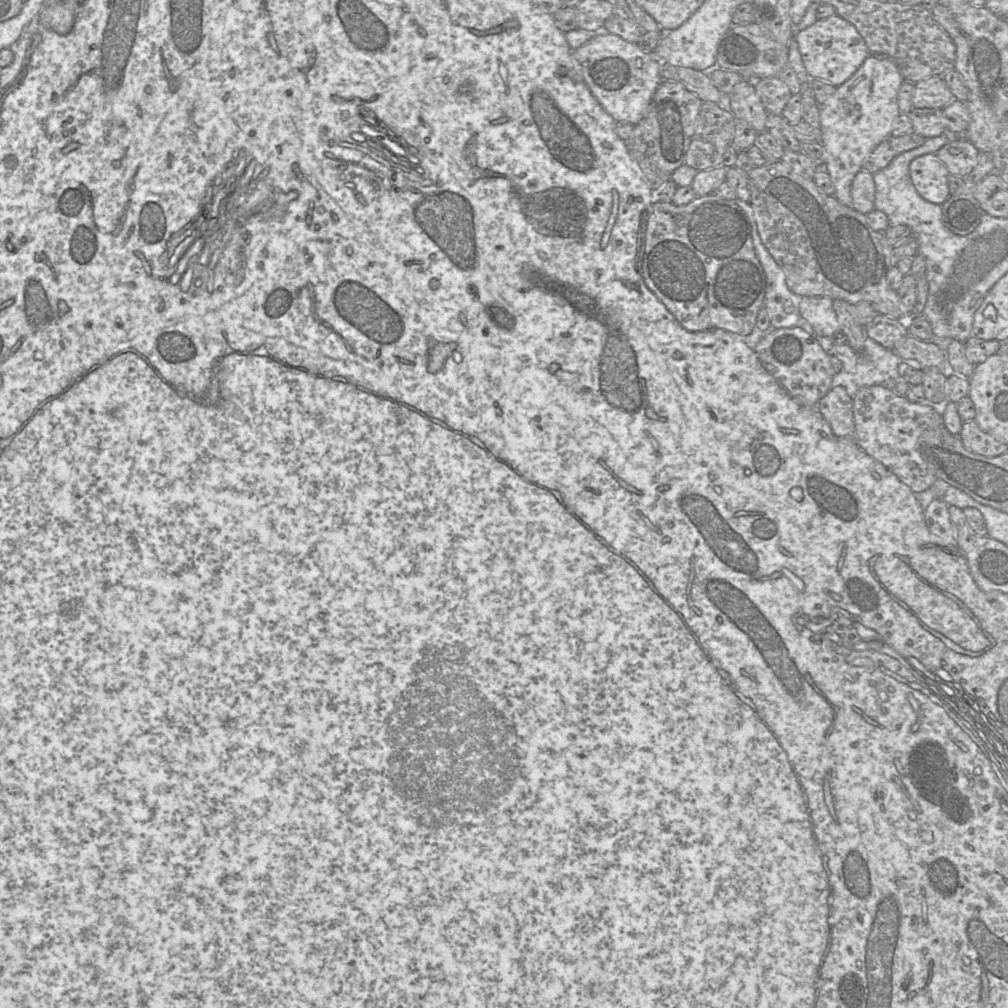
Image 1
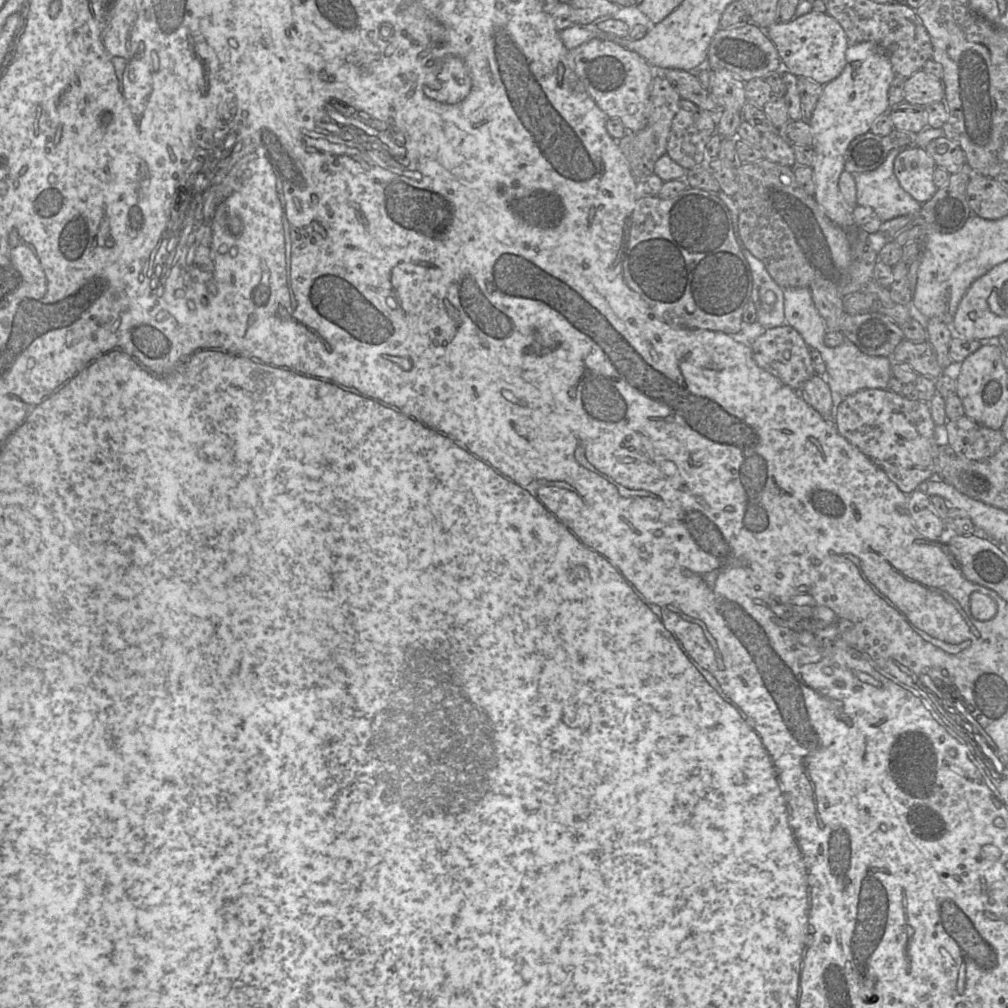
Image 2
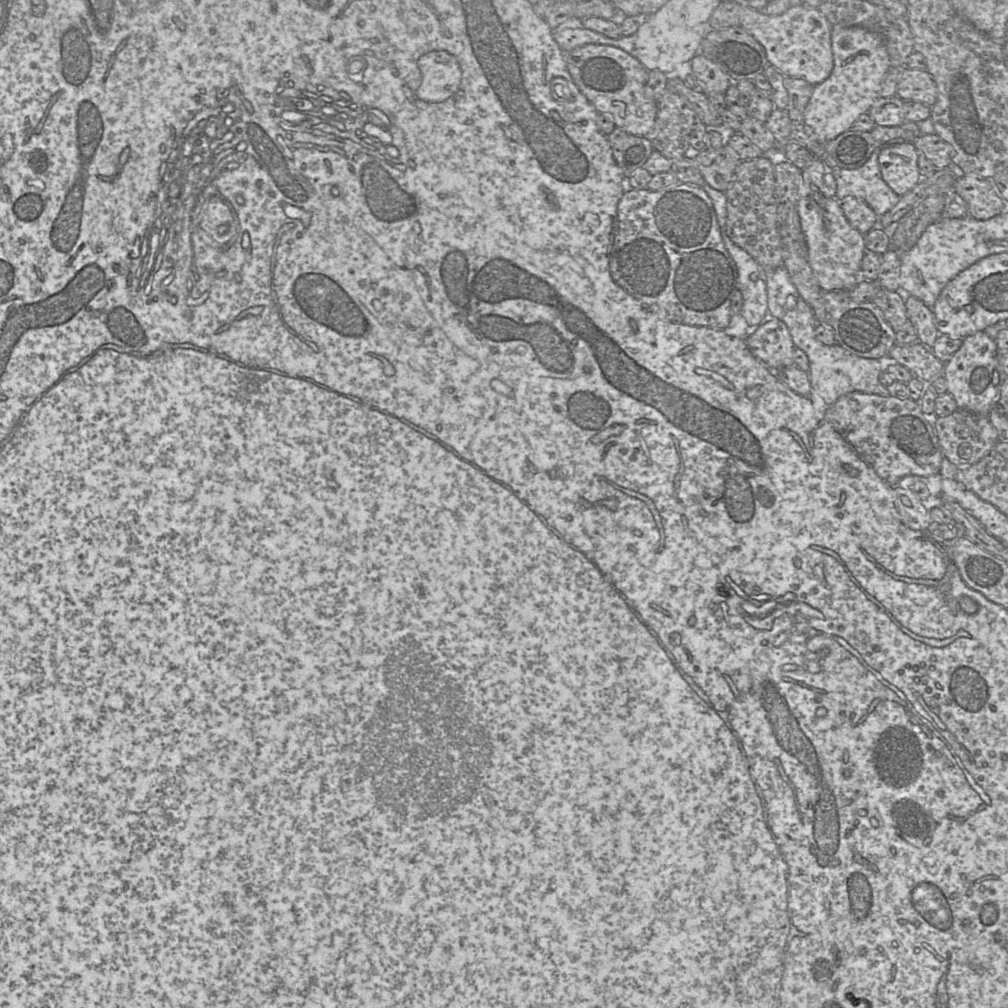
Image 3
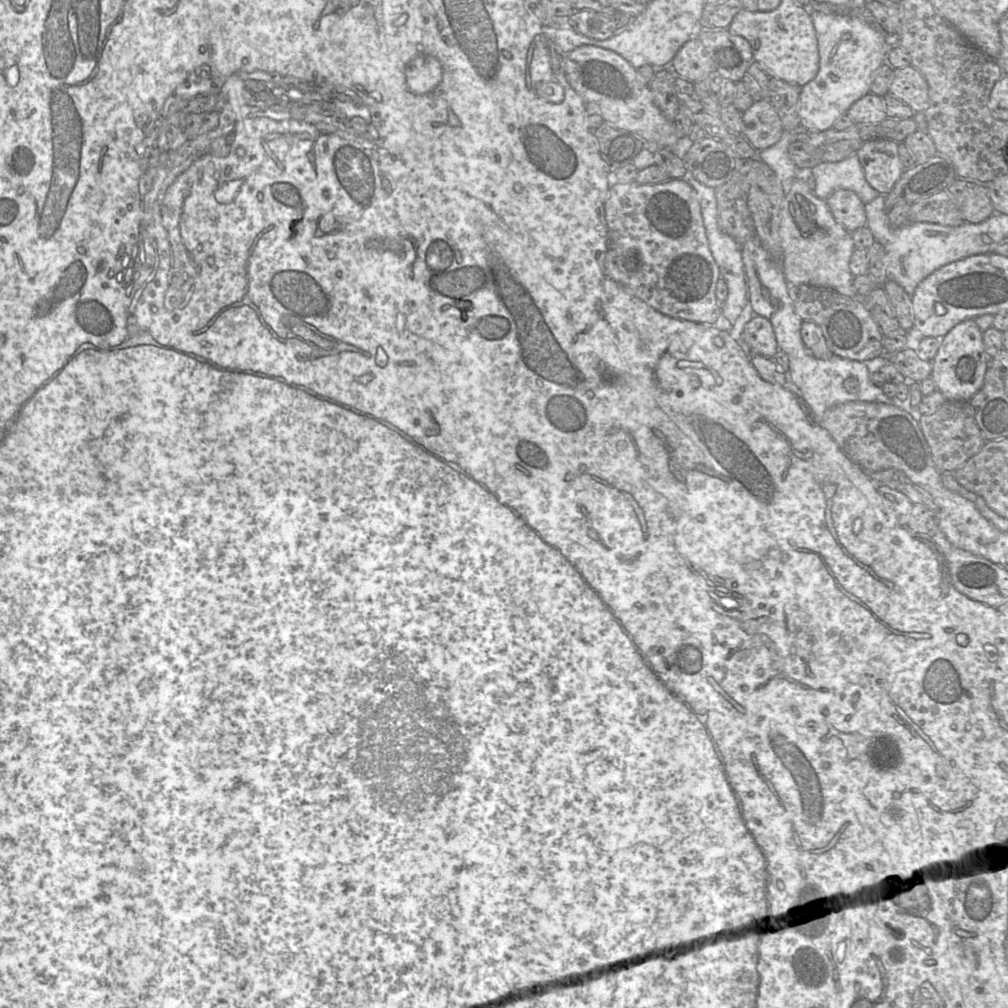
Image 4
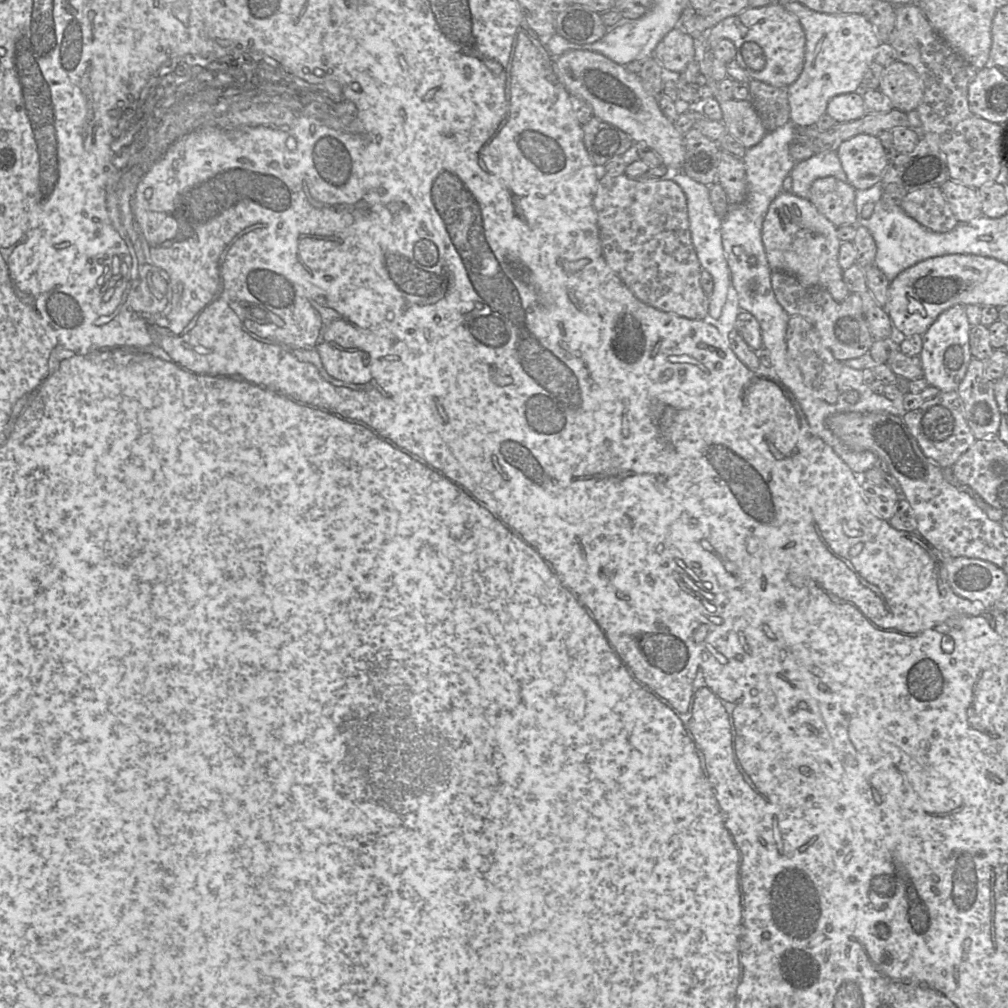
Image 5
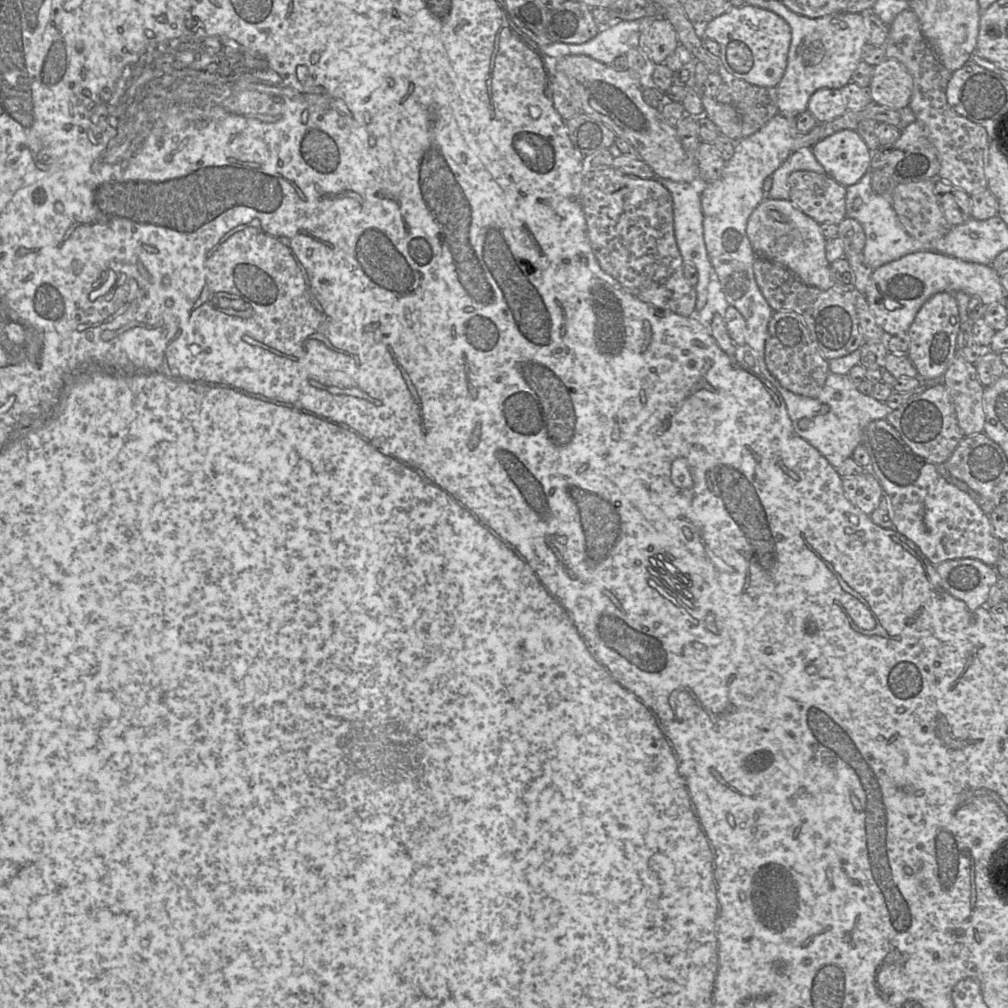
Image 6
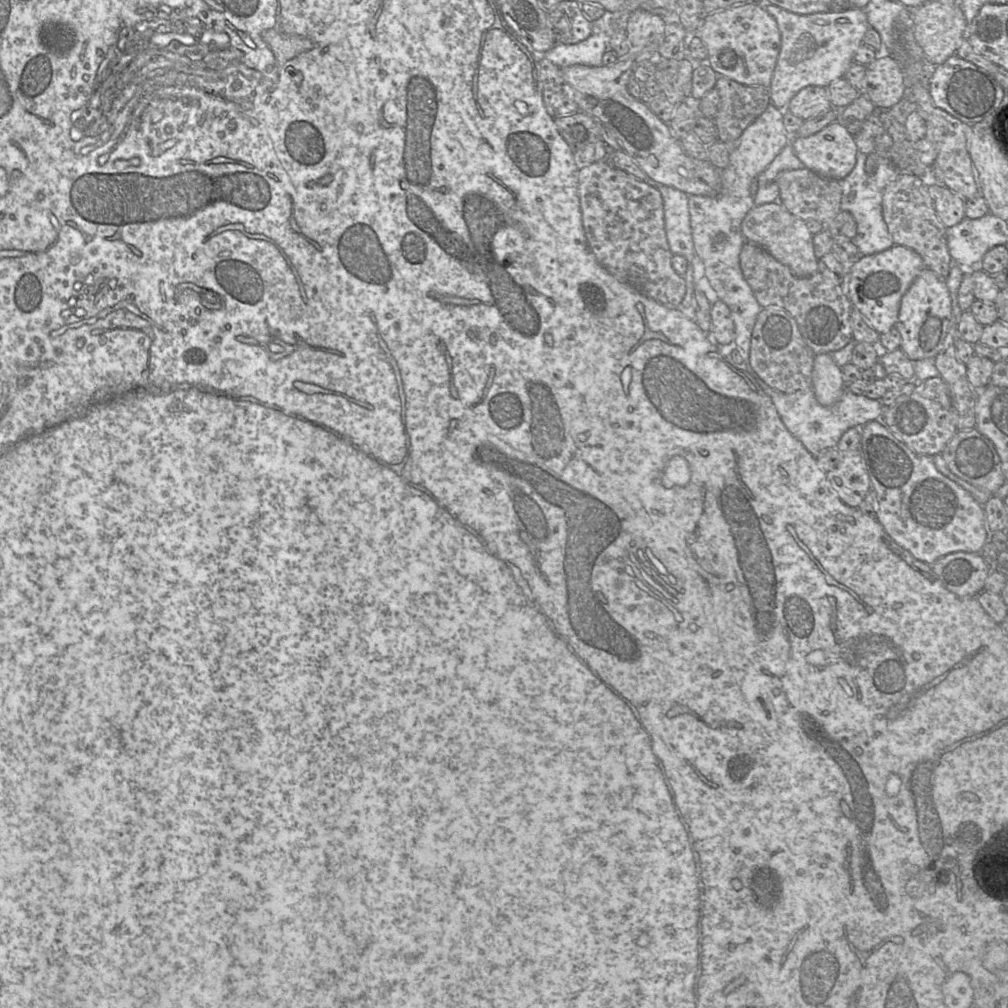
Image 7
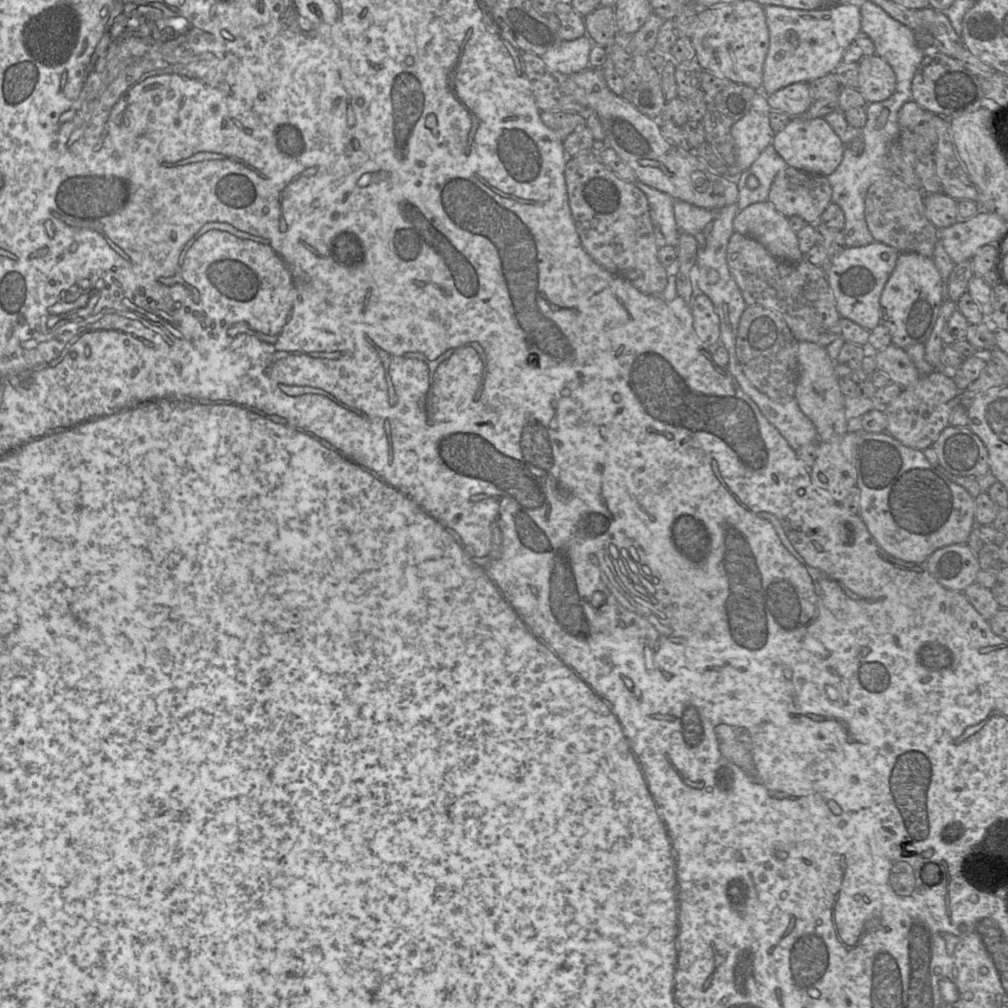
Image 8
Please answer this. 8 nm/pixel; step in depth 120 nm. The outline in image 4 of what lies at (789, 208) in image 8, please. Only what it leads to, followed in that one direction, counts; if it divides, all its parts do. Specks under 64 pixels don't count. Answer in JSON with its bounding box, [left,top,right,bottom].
[825,189,866,232]

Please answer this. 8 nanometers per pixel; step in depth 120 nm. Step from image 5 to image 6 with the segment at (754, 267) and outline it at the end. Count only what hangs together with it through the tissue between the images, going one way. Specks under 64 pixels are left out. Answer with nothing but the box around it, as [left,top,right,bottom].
[700,113,892,468]

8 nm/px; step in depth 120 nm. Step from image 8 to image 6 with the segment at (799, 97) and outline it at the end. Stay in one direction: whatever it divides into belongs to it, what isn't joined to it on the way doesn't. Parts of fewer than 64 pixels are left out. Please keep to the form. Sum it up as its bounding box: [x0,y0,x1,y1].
[807,88,848,123]

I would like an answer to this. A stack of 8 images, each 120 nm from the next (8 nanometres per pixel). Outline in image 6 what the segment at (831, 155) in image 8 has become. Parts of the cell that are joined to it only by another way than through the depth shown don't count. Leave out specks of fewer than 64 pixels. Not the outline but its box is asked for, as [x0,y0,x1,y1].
[811,130,872,187]

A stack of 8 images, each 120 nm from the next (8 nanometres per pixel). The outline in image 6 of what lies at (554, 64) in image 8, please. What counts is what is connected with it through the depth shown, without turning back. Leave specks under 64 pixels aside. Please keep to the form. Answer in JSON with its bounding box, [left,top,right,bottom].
[540,17,656,65]

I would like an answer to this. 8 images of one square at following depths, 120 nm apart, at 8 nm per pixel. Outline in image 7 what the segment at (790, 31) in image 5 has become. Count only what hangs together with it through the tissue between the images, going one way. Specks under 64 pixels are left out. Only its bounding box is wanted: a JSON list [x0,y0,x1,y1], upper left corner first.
[695,1,781,88]

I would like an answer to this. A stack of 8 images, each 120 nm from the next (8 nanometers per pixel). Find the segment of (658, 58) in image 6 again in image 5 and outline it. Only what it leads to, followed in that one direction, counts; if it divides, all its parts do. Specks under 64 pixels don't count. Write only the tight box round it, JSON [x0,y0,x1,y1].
[653,27,694,73]

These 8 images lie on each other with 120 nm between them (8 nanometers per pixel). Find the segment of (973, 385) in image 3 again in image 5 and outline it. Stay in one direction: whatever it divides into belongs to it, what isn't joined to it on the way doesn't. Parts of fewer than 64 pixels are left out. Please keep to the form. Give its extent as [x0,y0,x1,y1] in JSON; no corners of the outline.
[919,305,972,391]

